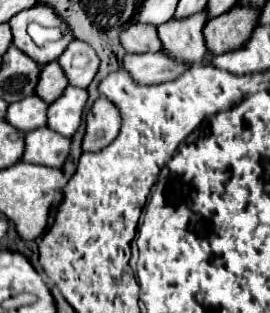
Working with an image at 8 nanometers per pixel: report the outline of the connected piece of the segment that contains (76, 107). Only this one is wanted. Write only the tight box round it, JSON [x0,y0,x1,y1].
[48,86,88,136]

